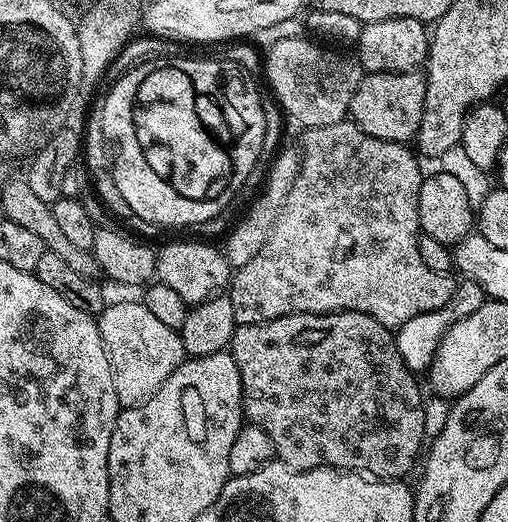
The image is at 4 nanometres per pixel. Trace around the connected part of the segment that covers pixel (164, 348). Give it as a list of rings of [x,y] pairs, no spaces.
[[[141,300],[118,301],[107,304],[97,318],[98,330],[104,343],[104,351],[108,355],[108,363],[112,367],[112,383],[116,387],[116,399],[122,409],[131,409],[133,405],[139,405],[149,399],[156,390],[180,367],[186,352],[182,346],[182,334],[177,329],[160,323],[160,319],[152,316],[152,311],[144,307]]]

